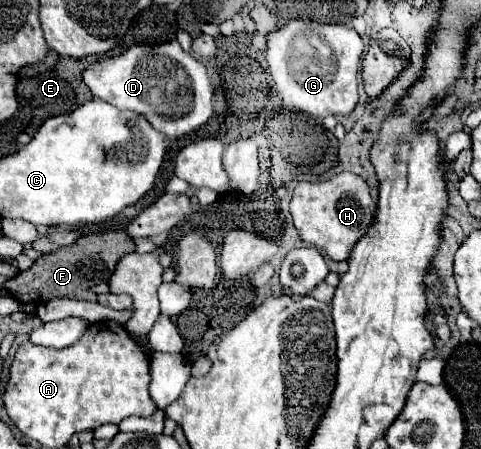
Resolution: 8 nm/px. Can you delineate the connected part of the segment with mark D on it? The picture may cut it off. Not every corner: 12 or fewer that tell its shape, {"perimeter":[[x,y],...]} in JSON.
{"perimeter":[[177,39],[83,71],[91,93],[167,139],[213,115],[201,61]]}

